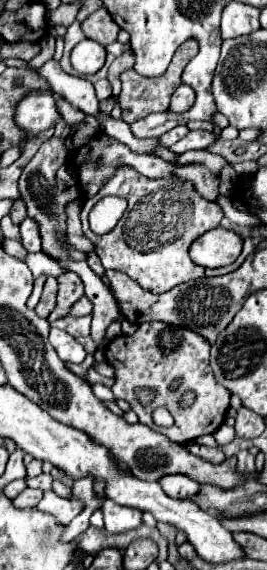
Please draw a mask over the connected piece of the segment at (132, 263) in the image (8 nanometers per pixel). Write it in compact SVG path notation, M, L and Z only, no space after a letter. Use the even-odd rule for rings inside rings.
M117 167L115 175L105 181L97 195L87 198L81 209L83 233L95 245L95 253L101 257L105 269L127 273L145 291L165 293L179 283L201 279L205 269L189 259L189 245L205 231L219 225L223 211L217 203L203 199L189 181L169 179L147 179L133 167ZM105 195L119 195L129 201L125 215L119 219L115 229L105 235L93 235L89 229L88 215L93 205Z

